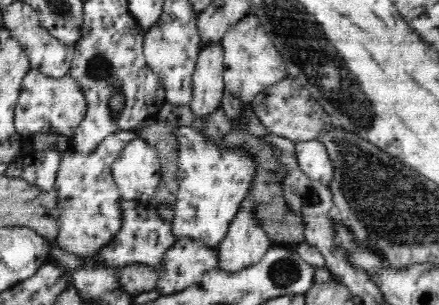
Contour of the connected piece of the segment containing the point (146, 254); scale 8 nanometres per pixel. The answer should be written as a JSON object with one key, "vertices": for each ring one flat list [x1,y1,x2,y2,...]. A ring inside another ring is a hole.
{"vertices":[[121,199,118,206,122,213,122,224,113,239,98,251,101,265,105,265,105,268,123,268,132,264,145,264,161,271,163,254,177,240,171,233,170,222,157,215,156,211,149,209,147,204]]}

